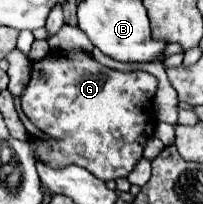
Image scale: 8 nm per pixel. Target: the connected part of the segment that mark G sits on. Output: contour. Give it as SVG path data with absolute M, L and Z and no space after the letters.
M54 50L50 52L48 56L44 56L42 60L36 60L32 62L32 68L30 68L30 82L26 84L26 90L22 92L20 100L22 100L22 110L26 114L26 118L48 138L32 138L30 144L32 144L32 150L34 150L34 156L42 162L46 162L46 166L52 166L52 168L64 168L66 164L78 164L82 168L86 168L88 172L92 172L96 178L100 178L102 182L108 182L108 180L118 180L118 178L128 178L128 174L134 170L134 166L140 162L142 158L142 152L144 152L144 146L148 142L148 138L154 134L154 106L152 106L152 98L156 94L156 86L158 86L158 80L148 74L148 72L120 72L120 70L112 70L112 68L106 68L104 64L96 62L94 56L90 52L82 52L82 50L68 50L68 52L60 52L60 50Z

